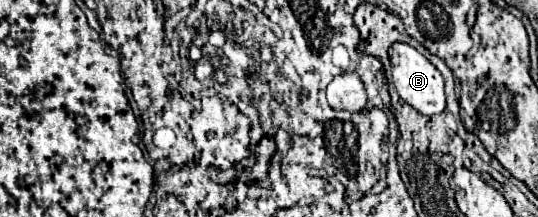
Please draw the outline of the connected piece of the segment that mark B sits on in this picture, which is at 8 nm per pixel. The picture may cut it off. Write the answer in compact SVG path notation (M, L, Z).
M394 43L390 51L390 61L392 61L392 77L394 77L394 87L398 95L412 105L416 111L422 115L436 115L442 113L446 107L446 97L444 97L444 79L440 71L414 47L408 43Z

